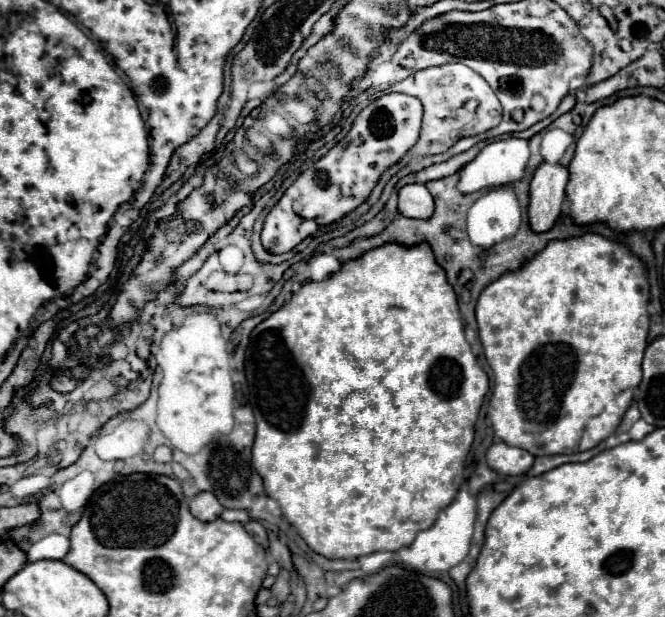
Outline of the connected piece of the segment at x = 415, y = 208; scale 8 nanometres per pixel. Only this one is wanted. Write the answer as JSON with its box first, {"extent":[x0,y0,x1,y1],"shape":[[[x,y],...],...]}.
{"extent":[399,185,435,219],"shape":[[[405,185],[399,191],[399,213],[409,219],[429,219],[435,203],[425,185]]]}

